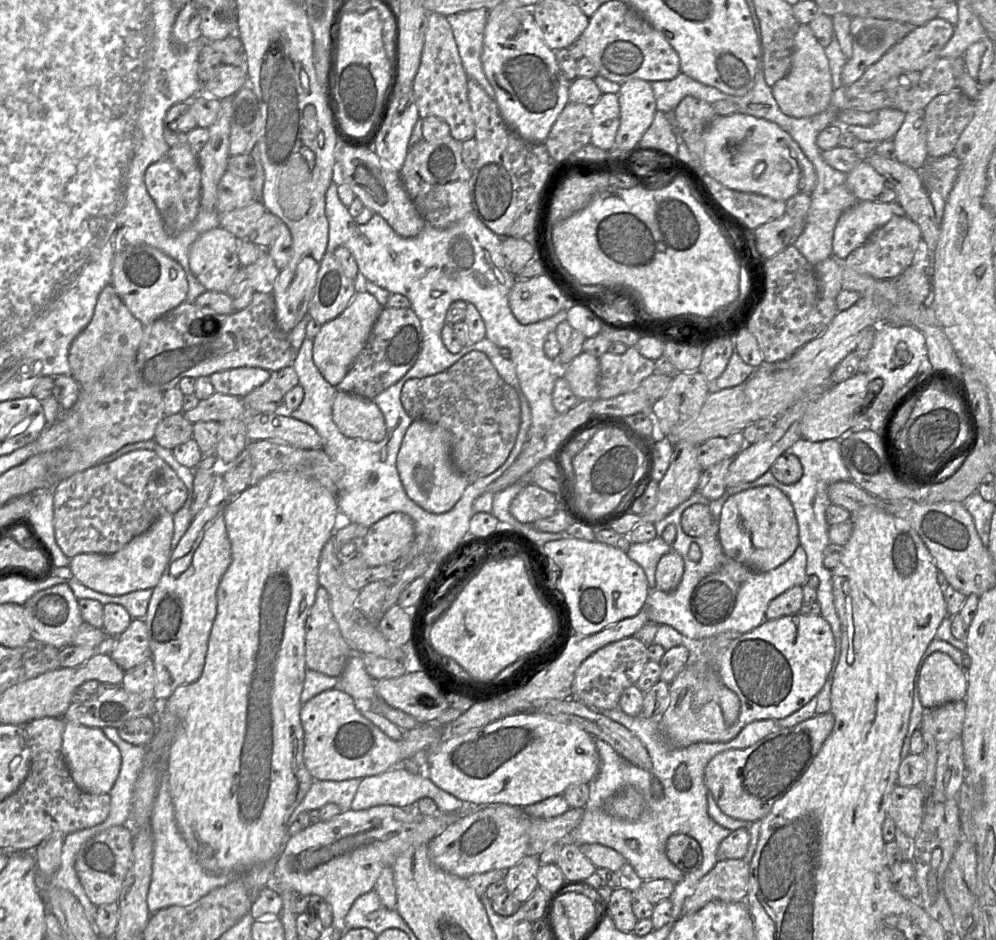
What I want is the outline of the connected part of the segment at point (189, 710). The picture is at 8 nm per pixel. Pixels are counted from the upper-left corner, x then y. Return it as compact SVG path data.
M293 471L272 473L233 497L225 510L225 524L232 561L217 589L217 614L208 639L203 672L195 682L179 686L164 701L164 707L180 719L180 729L170 749L168 783L178 829L202 868L212 874L245 872L254 865L277 859L288 837L291 815L315 781L304 762L304 731L300 701L306 672L305 623L319 587L318 571L322 549L340 524L336 496L308 474Z

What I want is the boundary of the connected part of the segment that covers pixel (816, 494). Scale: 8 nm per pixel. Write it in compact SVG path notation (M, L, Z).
M804 438L795 442L786 453L795 455L801 462L803 467L803 475L801 479L792 485L785 485L779 482L773 474L767 471L753 482L741 483L728 488L726 492L731 493L731 496L747 489L774 486L782 491L790 500L798 524L798 538L800 546L805 550L807 555L806 575L816 575L819 578L819 586L817 588L817 602L821 608L821 616L829 623L834 640L835 640L835 656L832 663L832 668L827 677L827 680L834 678L835 669L839 662L841 653L841 625L834 606L834 596L832 591L832 574L823 564L824 549L830 544L828 529L829 525L826 521L826 510L831 504L828 497L828 487L839 481L852 482L850 473L847 470L841 456L840 440L829 439L820 442L811 442Z

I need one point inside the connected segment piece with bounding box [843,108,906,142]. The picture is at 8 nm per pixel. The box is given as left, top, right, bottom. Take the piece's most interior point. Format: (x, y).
(889, 121)

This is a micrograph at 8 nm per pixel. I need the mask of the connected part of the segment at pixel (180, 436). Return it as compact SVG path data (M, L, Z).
M183 413L165 415L158 423L154 440L162 447L172 450L192 438L193 424Z

